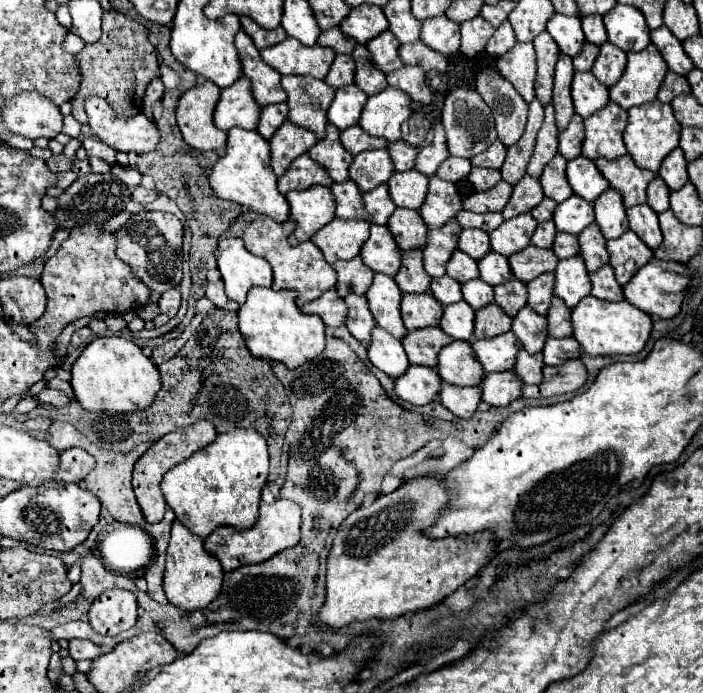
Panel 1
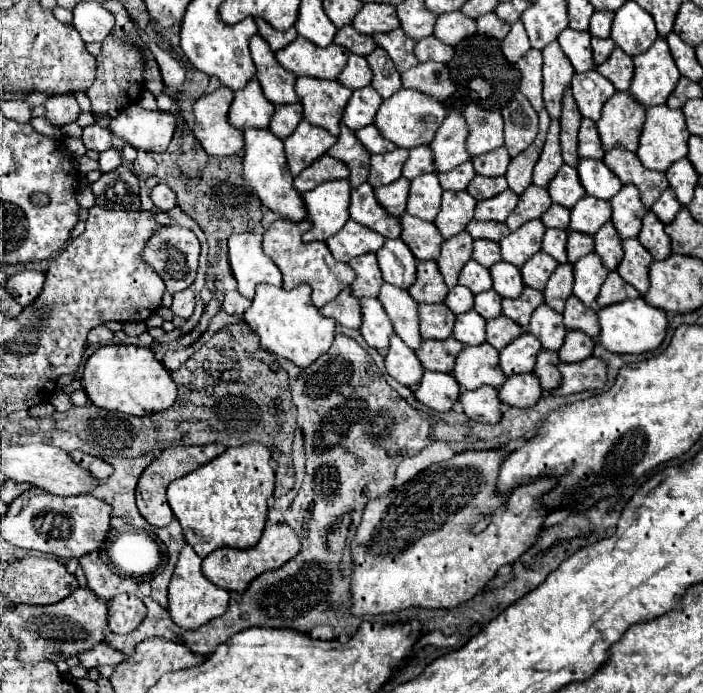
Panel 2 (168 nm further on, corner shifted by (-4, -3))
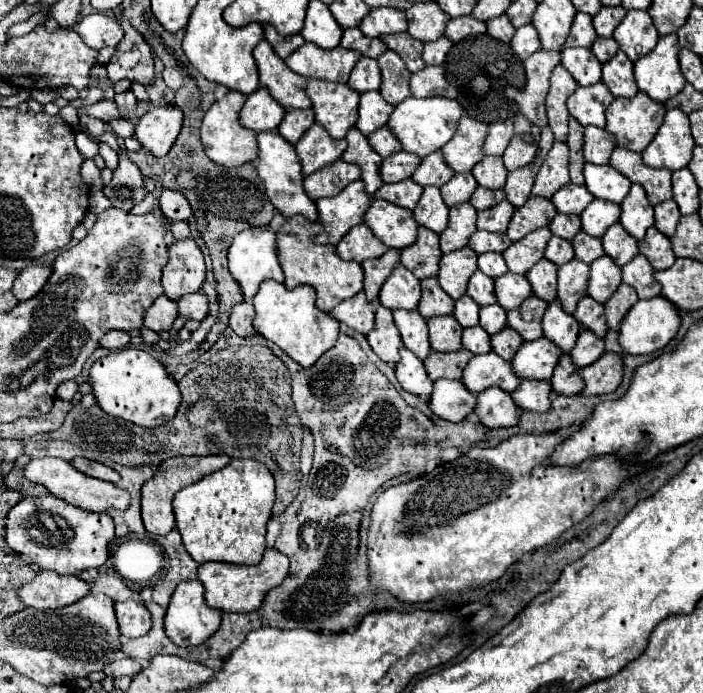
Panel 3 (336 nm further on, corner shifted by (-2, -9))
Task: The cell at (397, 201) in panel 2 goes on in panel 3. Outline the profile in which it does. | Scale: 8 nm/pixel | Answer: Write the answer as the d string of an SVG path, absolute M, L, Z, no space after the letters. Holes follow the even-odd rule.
M411 179L399 181L399 183L391 183L391 185L383 185L379 191L375 191L375 199L387 199L395 205L407 207L407 209L415 209L415 205L419 203L419 197L423 193L423 187Z

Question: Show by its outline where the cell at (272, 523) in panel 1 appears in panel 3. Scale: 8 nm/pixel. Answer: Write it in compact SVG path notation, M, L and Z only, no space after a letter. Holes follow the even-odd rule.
M267 549L261 563L257 565L233 565L233 563L203 563L199 565L197 579L205 587L205 601L213 609L221 609L225 613L251 613L263 605L263 599L271 587L281 585L289 569L289 559L275 551Z

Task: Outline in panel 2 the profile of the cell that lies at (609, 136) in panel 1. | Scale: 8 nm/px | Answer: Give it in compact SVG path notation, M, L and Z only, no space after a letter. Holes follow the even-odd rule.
M617 91L605 105L601 119L595 123L603 151L625 147L637 151L639 135L645 123L645 107L641 107L627 91Z

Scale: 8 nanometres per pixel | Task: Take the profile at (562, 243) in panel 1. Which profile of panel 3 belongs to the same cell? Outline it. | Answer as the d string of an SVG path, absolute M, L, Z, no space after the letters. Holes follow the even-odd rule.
M579 231L571 243L575 247L575 259L579 259L579 261L591 263L591 261L595 261L595 259L605 255L601 239L599 237L591 237L591 235L583 233L583 231Z

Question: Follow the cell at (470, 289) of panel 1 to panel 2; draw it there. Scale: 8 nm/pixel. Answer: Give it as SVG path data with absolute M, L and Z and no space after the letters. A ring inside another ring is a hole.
M493 289L481 291L475 295L475 311L483 319L493 319L501 315L501 295L497 295Z

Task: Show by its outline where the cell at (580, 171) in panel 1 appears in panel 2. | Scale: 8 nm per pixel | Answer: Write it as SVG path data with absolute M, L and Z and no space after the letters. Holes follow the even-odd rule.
M581 159L577 165L577 173L585 193L603 201L609 201L623 187L617 175L609 171L603 161Z

